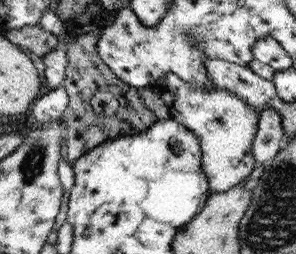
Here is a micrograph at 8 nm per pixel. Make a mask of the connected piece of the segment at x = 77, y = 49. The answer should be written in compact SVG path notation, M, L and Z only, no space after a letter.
M95 28L90 33L74 34L73 42L67 46L67 64L62 86L66 90L68 101L62 119L67 125L63 147L66 149L68 163L72 163L89 149L102 145L104 140L144 131L144 128L150 127L157 120L143 104L137 88L118 79L98 57L95 45L100 32L100 29Z

